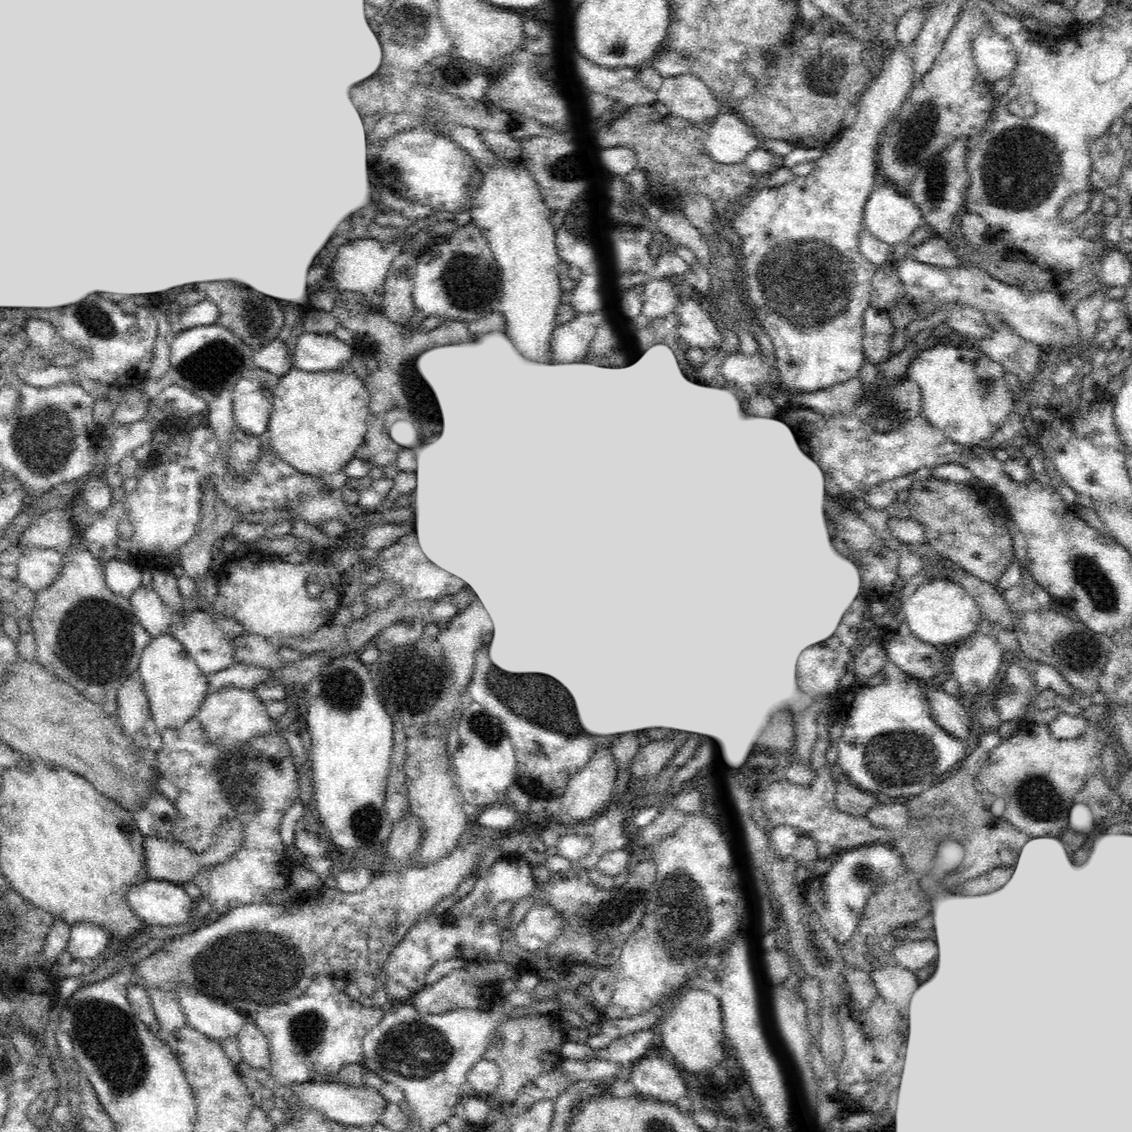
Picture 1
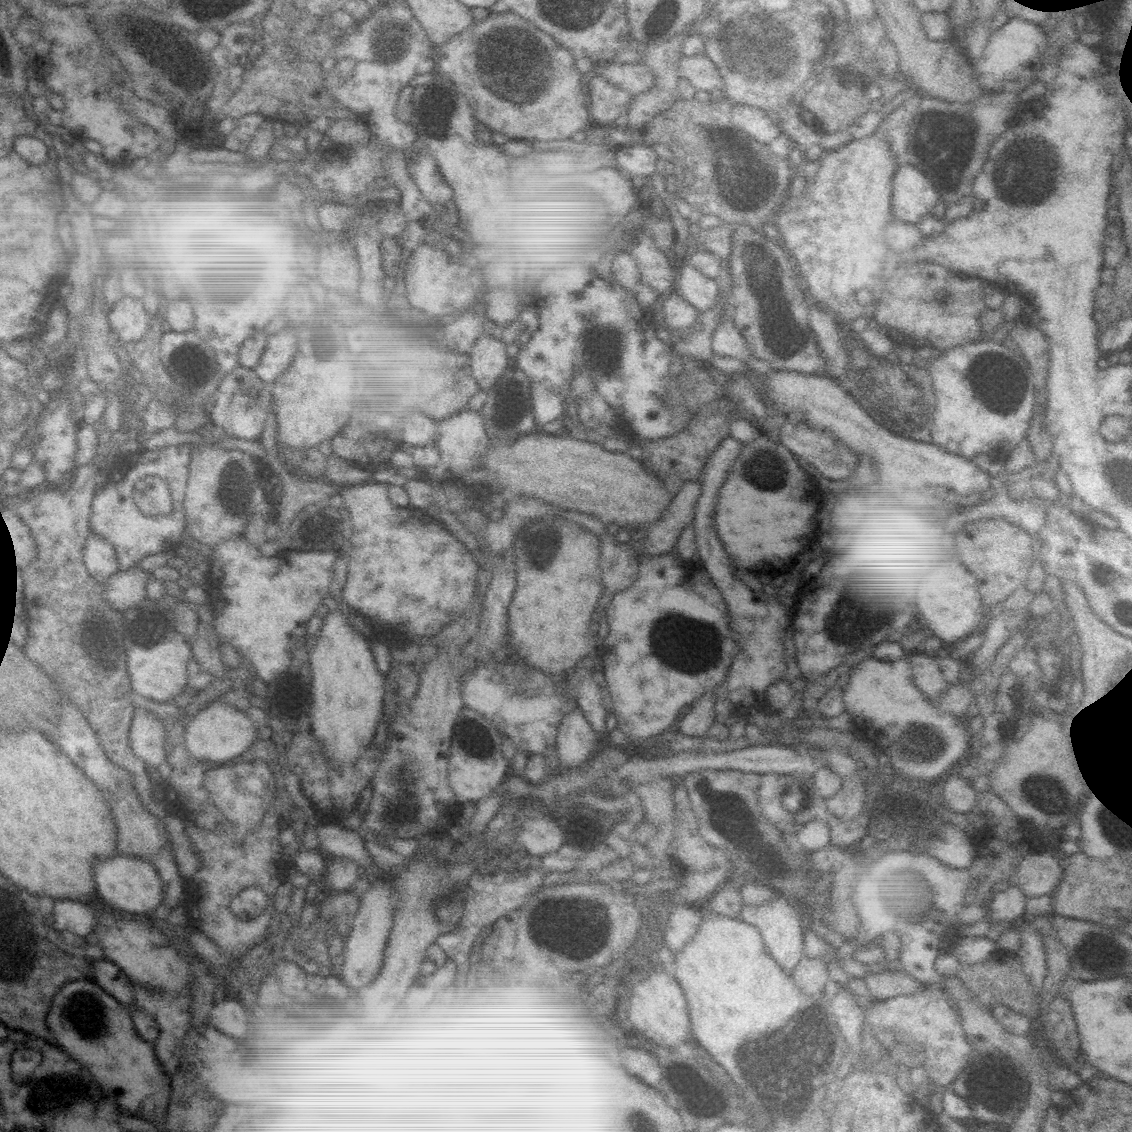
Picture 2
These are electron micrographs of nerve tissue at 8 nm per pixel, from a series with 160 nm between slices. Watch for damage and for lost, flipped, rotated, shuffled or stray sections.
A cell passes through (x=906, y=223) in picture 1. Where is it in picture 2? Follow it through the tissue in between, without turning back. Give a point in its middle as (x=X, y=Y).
(x=913, y=196)

